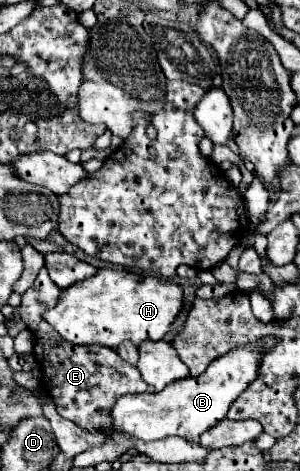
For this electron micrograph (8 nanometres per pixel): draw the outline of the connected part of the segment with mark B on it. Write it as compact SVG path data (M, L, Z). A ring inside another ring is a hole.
M262 337L250 341L248 345L240 345L226 355L220 355L208 369L198 377L178 379L160 393L146 393L146 395L124 395L118 397L110 409L112 427L104 431L106 437L114 433L122 433L128 437L136 437L142 441L156 441L166 439L170 435L178 435L186 441L198 441L198 437L222 421L234 403L234 399L258 377L258 367L264 355L278 343L276 337Z

